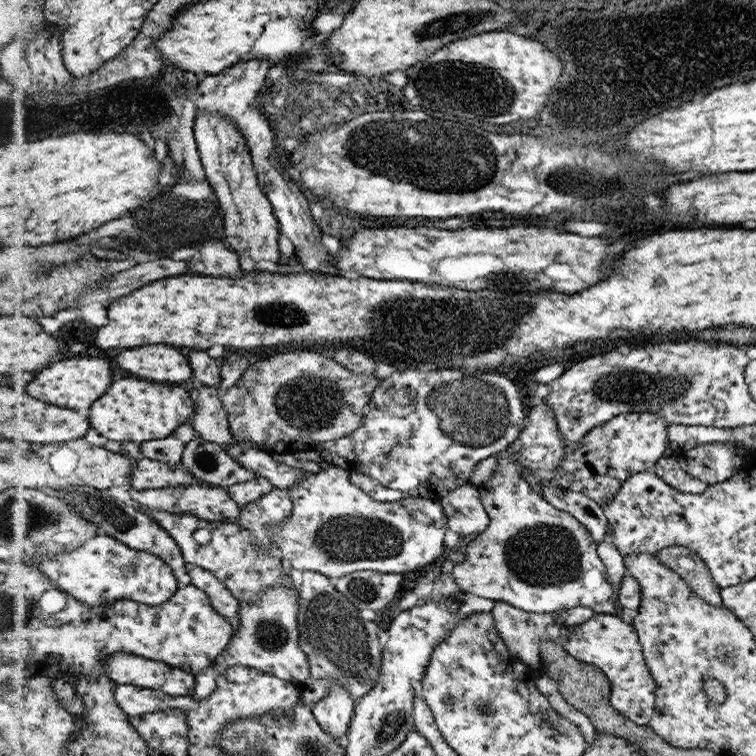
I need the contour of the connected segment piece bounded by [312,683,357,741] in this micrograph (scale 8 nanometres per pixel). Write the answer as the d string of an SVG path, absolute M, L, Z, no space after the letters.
M337 684L330 693L312 709L325 734L343 741L352 722L357 700L350 695L349 688Z

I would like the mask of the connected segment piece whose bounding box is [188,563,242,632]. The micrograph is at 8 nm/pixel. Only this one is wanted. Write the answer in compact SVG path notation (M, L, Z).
M189 563L188 568L193 583L210 595L218 612L232 623L236 632L242 631L241 600L233 593L230 585L218 578L211 570L192 563Z

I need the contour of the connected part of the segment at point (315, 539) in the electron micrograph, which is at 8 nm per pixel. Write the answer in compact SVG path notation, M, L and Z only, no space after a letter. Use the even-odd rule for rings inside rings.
M334 465L319 473L306 473L288 491L292 495L293 513L280 524L270 526L269 534L280 557L286 558L292 568L318 572L331 580L364 570L404 574L418 572L442 554L447 515L438 501L408 496L398 502L378 502L351 481L348 470Z

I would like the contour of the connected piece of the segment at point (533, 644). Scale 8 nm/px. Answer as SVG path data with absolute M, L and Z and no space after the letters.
M494 601L494 608L490 612L493 614L496 622L498 635L509 650L517 656L521 662L524 662L526 666L530 667L533 671L536 671L541 667L540 658L540 643L550 639L550 641L558 641L562 636L561 626L558 626L557 613L531 613L512 606L504 601Z

